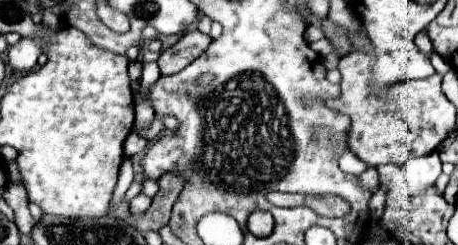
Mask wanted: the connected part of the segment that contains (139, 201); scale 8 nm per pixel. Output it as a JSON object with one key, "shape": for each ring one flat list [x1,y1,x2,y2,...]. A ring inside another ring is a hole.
{"shape":[[143,194,135,196,135,198,131,200,131,214,133,214,133,216,145,214,145,210,149,208,149,204,151,204,151,198,149,198,149,196,143,196]]}

